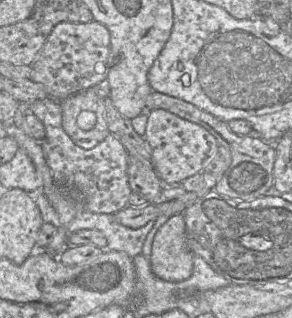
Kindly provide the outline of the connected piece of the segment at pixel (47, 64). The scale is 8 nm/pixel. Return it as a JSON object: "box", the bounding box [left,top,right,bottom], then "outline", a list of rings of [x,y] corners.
{"box":[31,20,111,101],"outline":[[[95,20],[87,23],[60,22],[31,63],[31,79],[42,84],[52,99],[61,101],[106,80],[111,64],[110,33],[106,26]]]}

